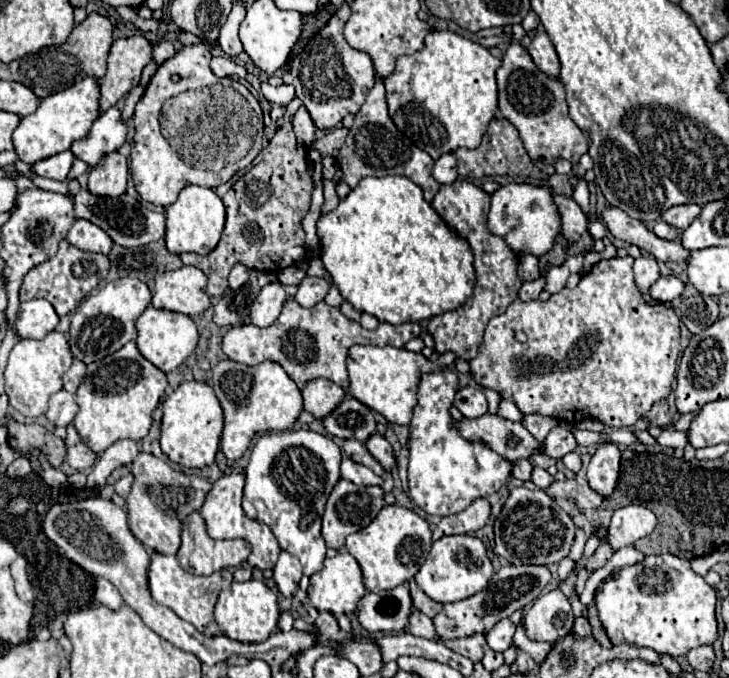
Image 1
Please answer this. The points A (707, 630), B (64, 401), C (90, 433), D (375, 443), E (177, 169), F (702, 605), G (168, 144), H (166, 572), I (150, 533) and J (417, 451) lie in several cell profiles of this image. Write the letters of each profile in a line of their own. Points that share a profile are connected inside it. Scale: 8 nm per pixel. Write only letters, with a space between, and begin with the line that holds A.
A F
B
C
D
E G
H
I
J

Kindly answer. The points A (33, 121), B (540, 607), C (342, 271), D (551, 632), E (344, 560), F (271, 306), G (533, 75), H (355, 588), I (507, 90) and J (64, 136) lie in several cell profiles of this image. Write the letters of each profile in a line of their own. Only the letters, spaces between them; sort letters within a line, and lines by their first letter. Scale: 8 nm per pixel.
A J
B D
C
E H
F
G I

